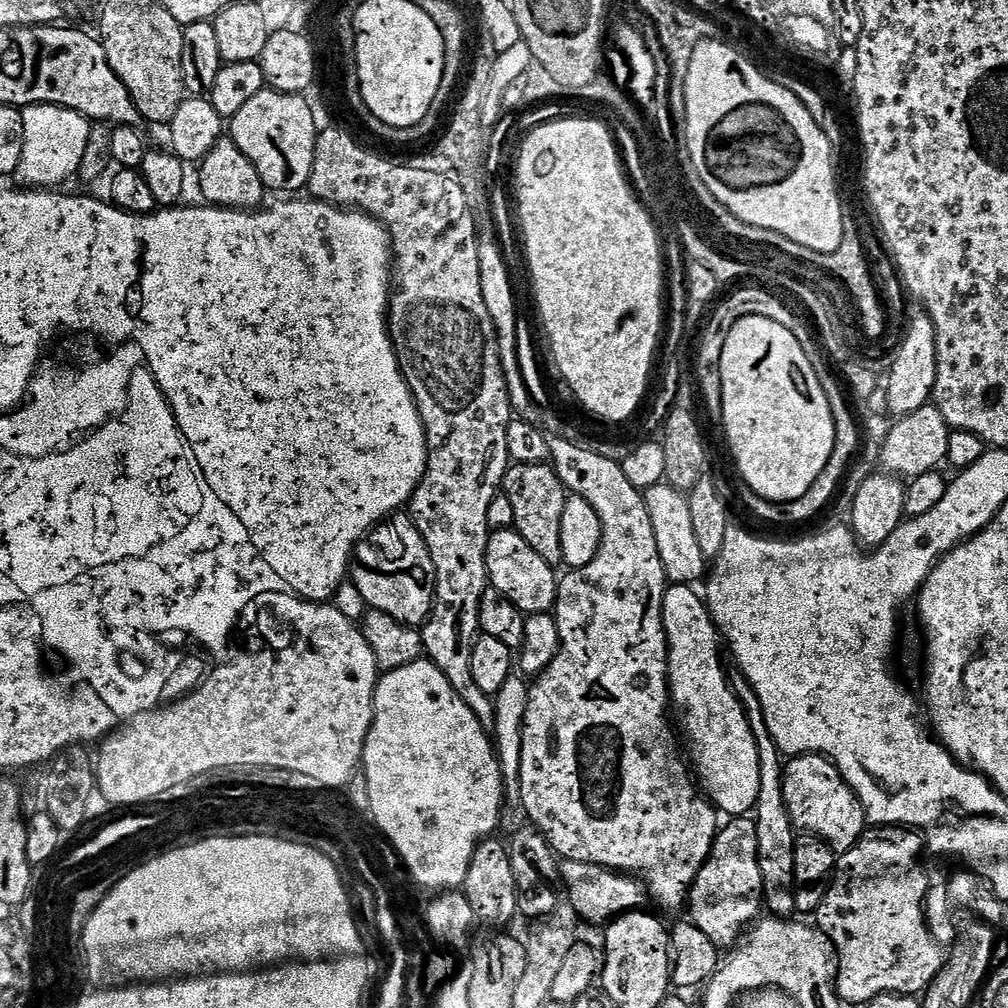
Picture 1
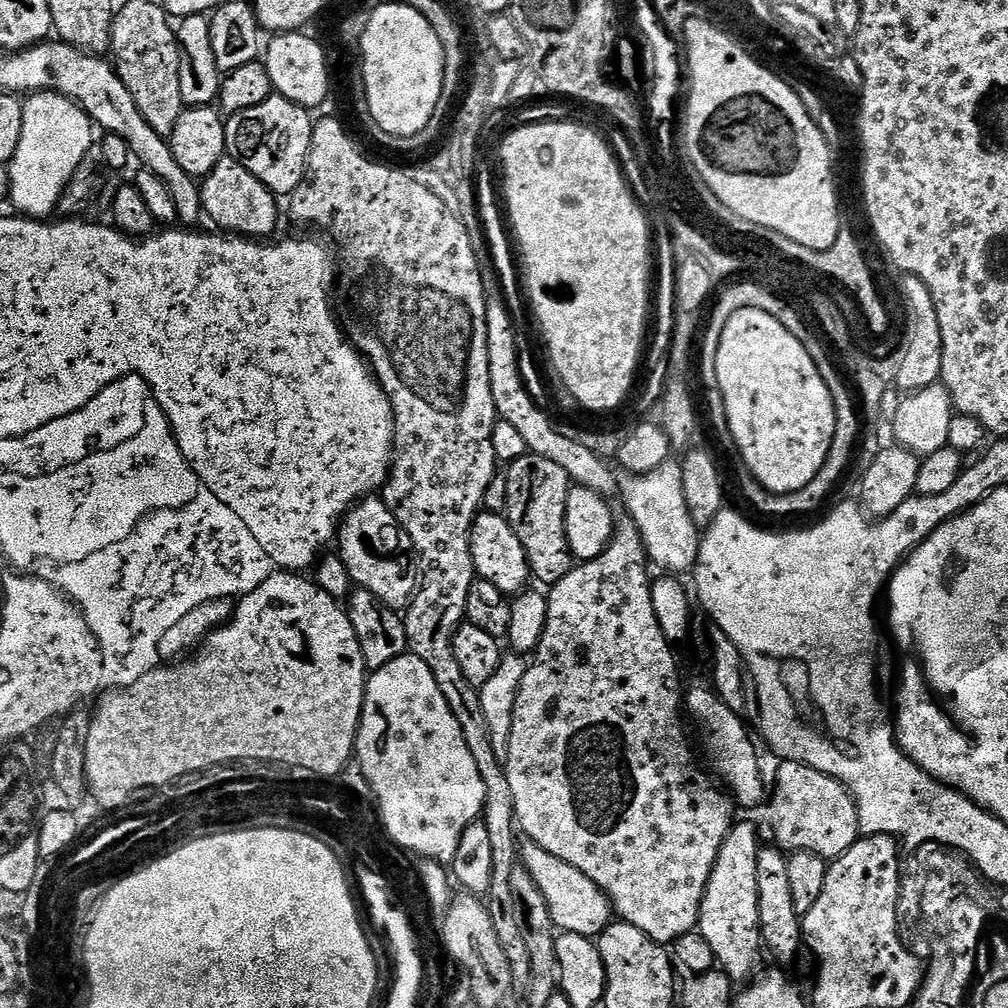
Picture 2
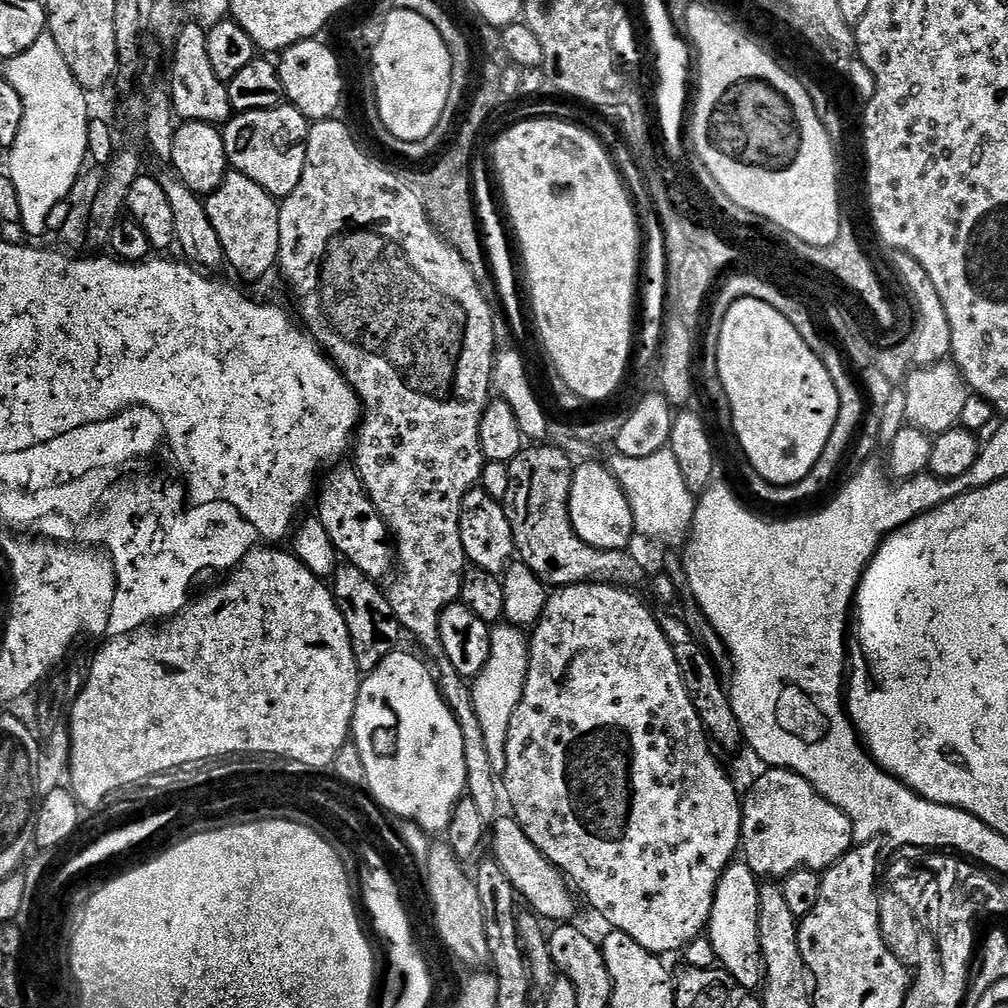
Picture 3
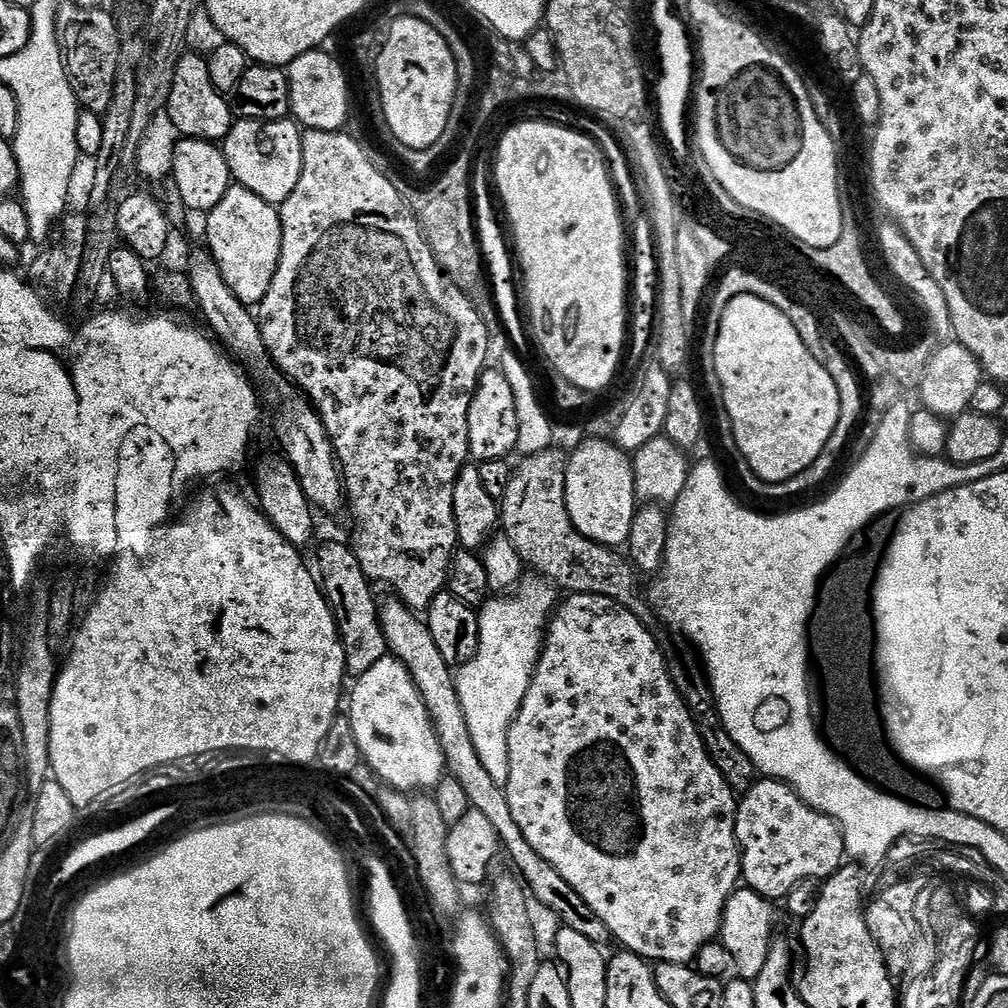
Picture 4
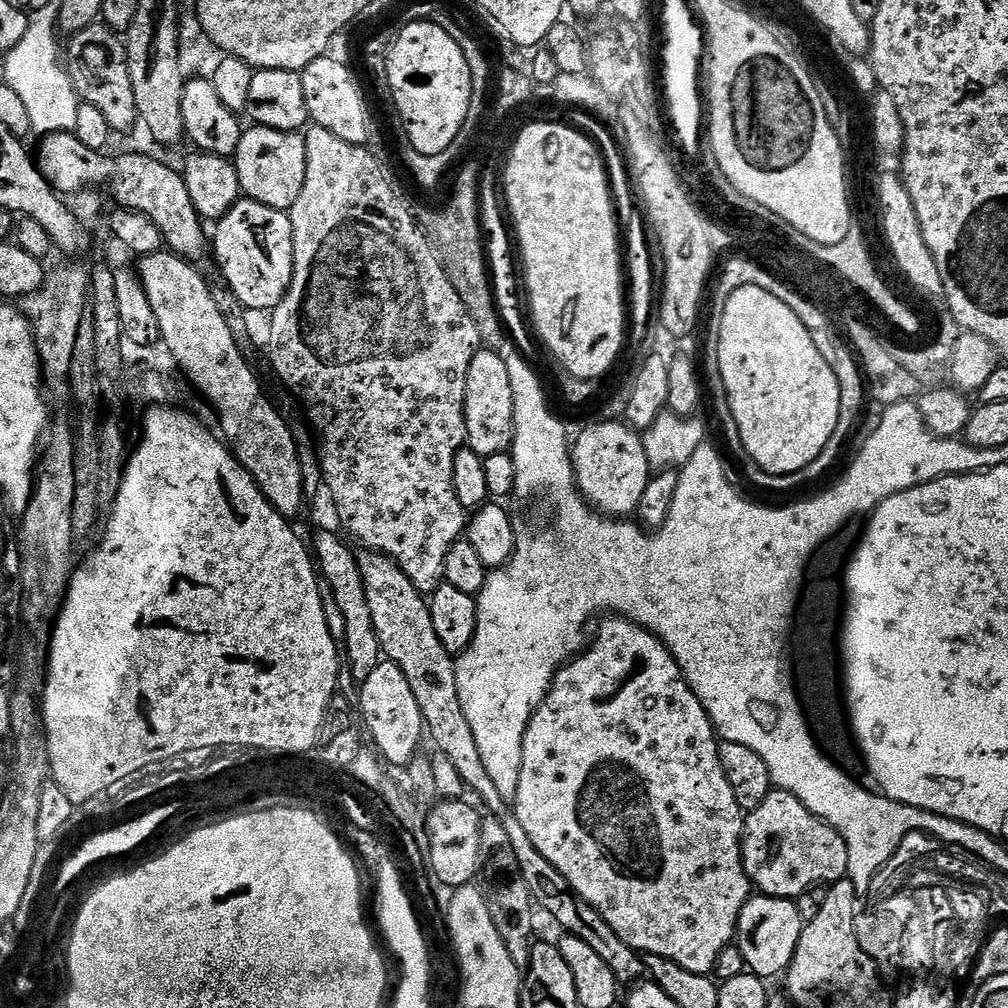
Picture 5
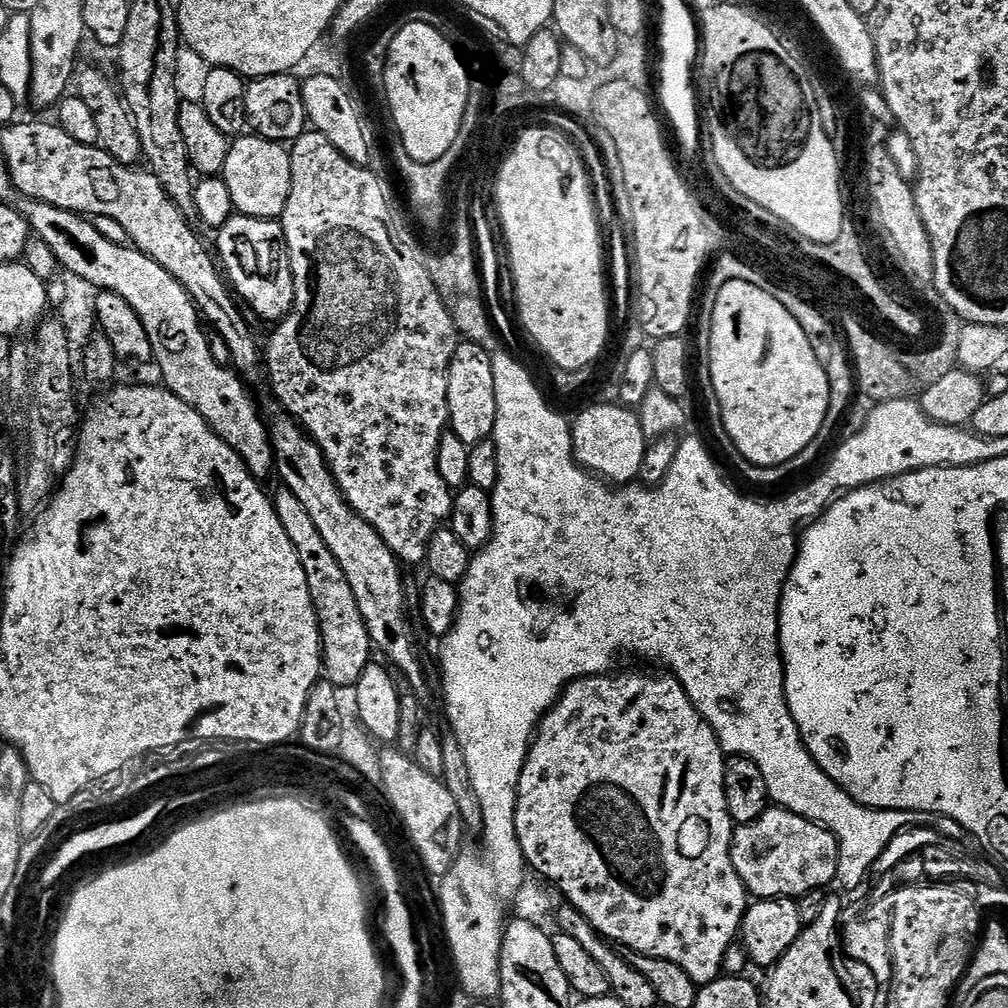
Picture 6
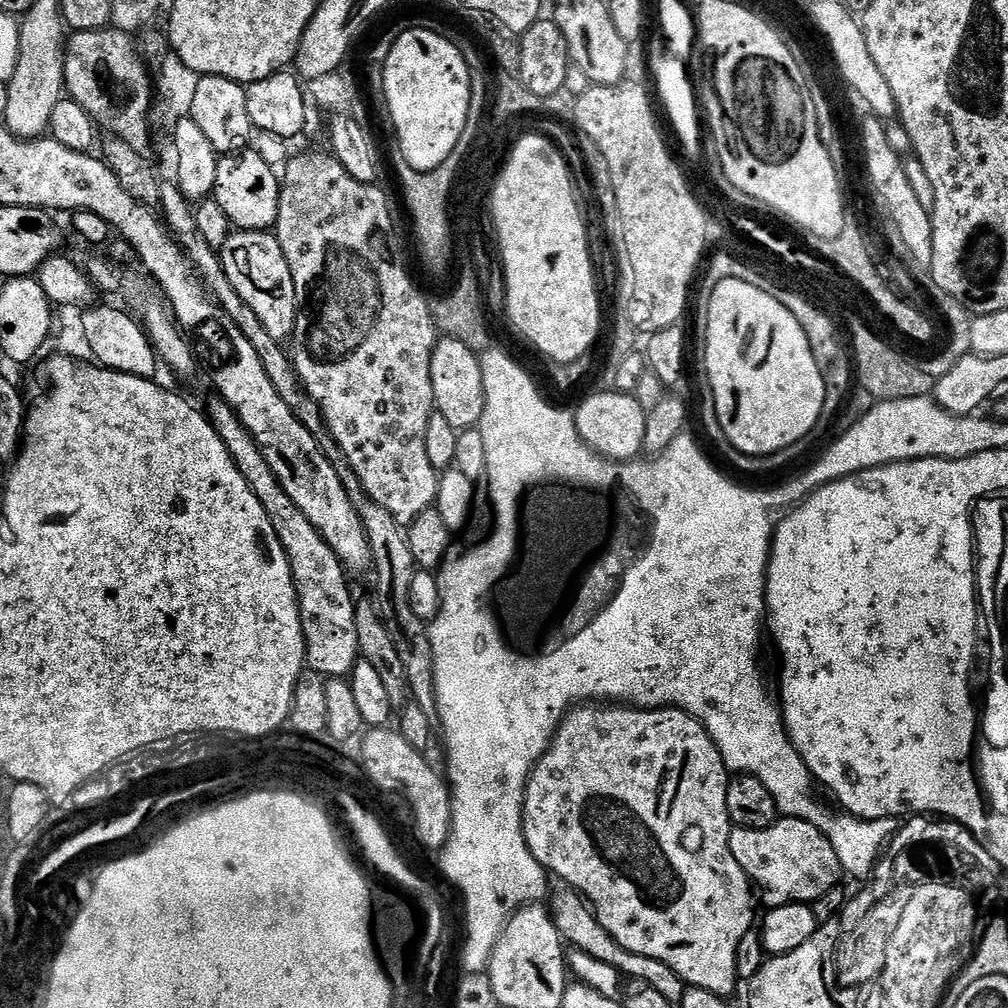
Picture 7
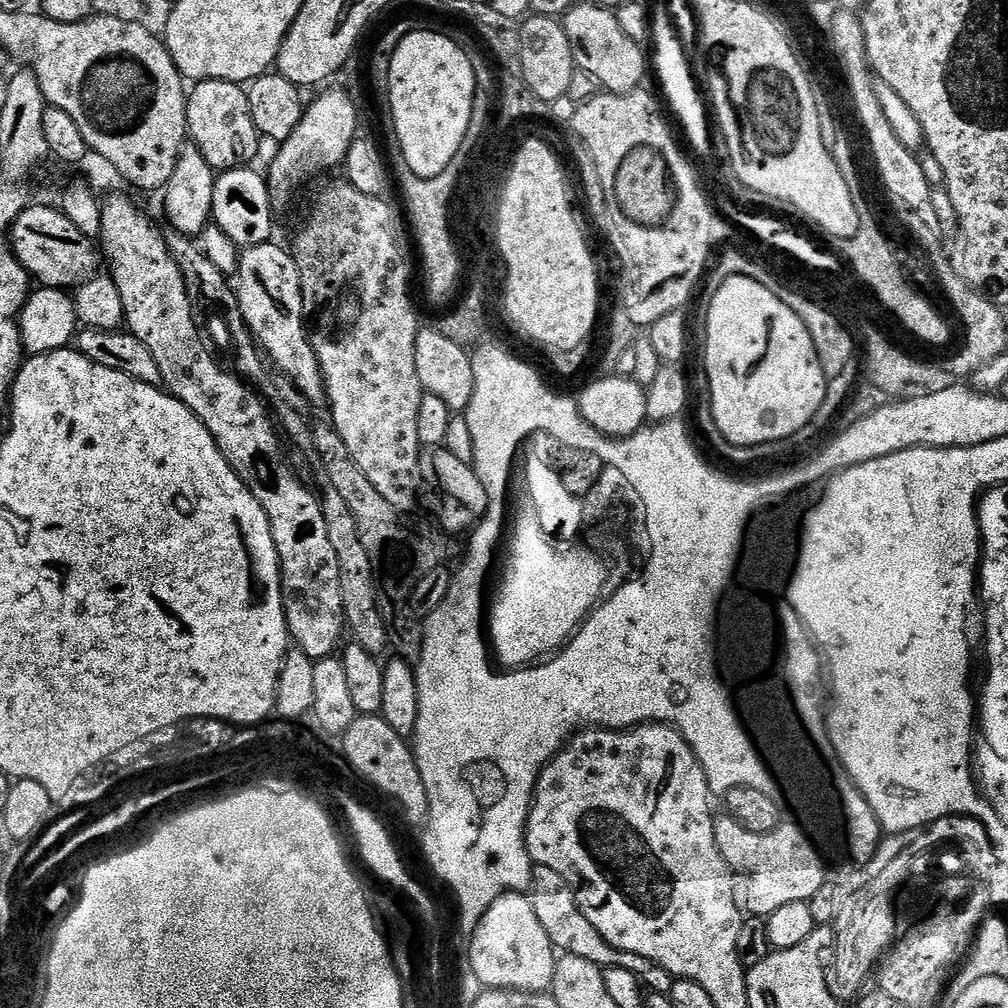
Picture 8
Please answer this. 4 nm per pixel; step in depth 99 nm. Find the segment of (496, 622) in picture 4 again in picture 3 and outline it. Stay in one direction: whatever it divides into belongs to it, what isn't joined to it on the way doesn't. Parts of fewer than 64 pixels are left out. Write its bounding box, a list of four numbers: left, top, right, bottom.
[470,622,529,774]

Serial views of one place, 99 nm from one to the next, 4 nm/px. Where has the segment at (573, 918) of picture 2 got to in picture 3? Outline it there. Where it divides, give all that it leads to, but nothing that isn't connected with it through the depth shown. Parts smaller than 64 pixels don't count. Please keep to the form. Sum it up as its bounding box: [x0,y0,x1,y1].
[490,815,576,922]

